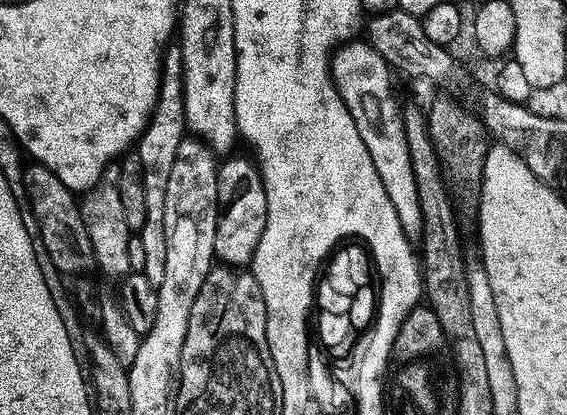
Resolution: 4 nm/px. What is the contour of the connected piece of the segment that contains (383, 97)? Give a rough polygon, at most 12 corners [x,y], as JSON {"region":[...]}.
{"region":[[368,41],[333,52],[354,118],[407,240],[422,211],[392,69]]}

